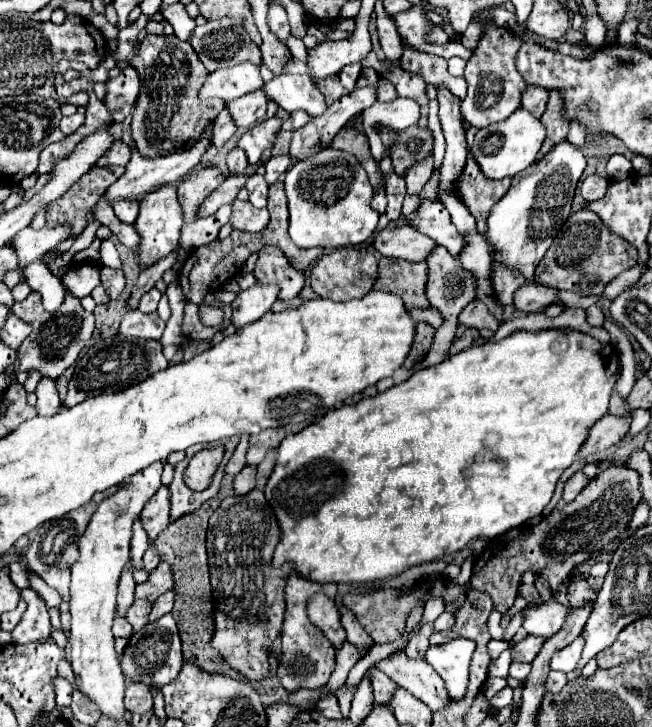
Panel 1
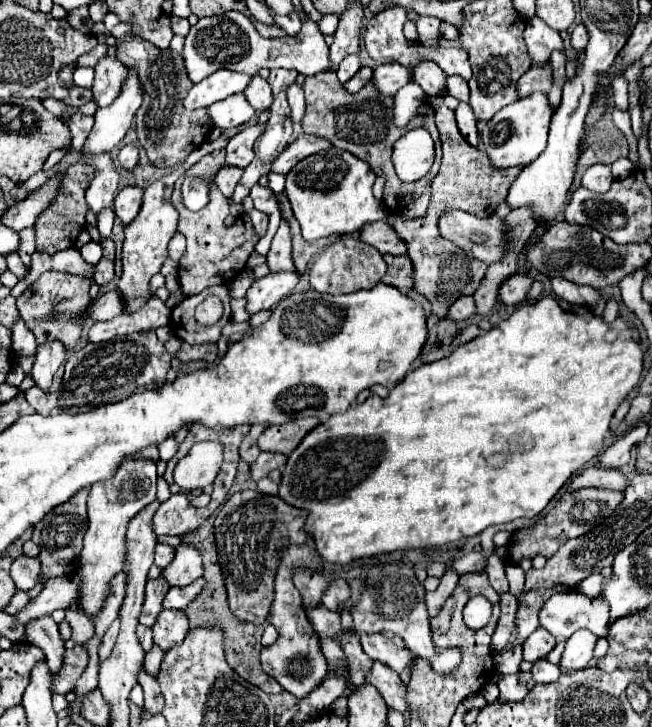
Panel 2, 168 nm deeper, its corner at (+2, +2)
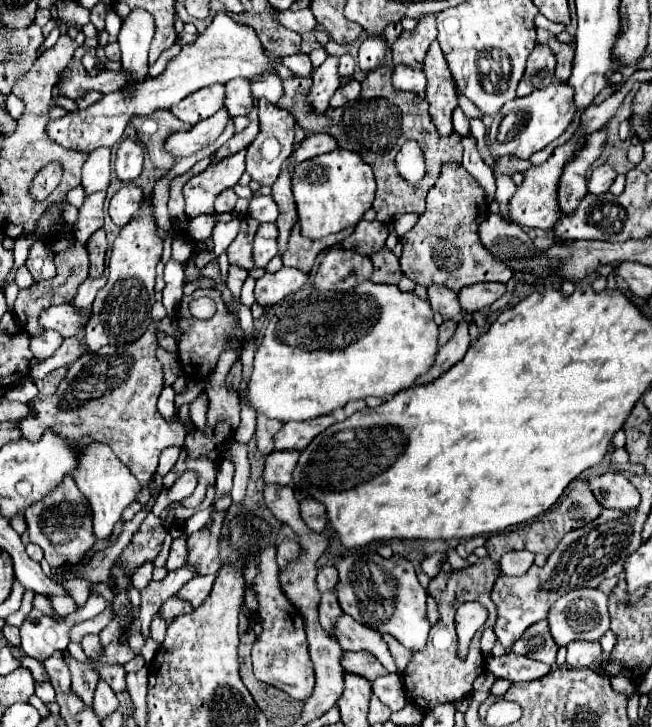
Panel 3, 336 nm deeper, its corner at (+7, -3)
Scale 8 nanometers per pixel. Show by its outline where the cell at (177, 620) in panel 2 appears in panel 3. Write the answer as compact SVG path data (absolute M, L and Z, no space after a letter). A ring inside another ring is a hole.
M171 597L171 599L167 599L165 603L163 603L163 607L159 609L159 615L167 621L167 623L171 623L173 619L177 619L179 615L185 615L185 613L191 613L193 609L189 607L189 603L185 603L185 601L181 601L181 599L177 599L177 597Z

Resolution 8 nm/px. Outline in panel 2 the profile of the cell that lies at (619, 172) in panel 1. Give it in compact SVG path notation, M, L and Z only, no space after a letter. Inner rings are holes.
M618 158L614 164L612 164L612 174L616 180L622 180L626 176L630 176L634 170L634 164L628 160L628 158Z

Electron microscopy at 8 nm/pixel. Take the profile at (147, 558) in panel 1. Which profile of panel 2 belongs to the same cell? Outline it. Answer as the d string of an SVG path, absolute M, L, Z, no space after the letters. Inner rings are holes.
M158 544L158 546L156 546L154 564L160 566L160 568L166 568L172 560L174 560L174 548L172 548L172 546L166 546L166 544Z

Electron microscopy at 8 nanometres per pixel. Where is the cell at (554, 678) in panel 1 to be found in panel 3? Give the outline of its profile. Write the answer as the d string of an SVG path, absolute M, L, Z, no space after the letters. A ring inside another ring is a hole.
M505 653L501 657L489 657L487 669L495 677L509 679L513 683L523 683L523 681L535 681L545 677L551 671L551 665L537 663L527 657L519 657L515 653Z

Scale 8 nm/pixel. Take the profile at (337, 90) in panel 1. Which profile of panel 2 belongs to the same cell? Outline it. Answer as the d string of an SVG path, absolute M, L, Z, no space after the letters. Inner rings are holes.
M322 72L322 74L314 74L308 76L304 80L302 86L304 94L306 94L306 114L302 118L302 130L306 134L316 134L322 136L326 140L330 140L336 148L346 150L366 162L370 162L370 166L374 168L376 174L382 174L386 178L384 182L384 206L388 208L388 212L400 214L410 202L414 202L416 198L420 198L426 192L426 186L434 180L436 172L438 172L438 164L432 166L430 174L426 174L426 178L422 178L420 182L412 182L412 184L404 184L396 172L394 172L394 164L392 164L392 146L394 142L404 136L406 132L414 130L414 128L426 128L436 144L436 158L440 160L442 148L440 148L440 138L438 138L438 130L434 124L434 108L430 104L422 104L422 108L418 110L418 114L404 126L398 128L392 122L392 110L394 110L394 96L384 98L382 94L378 94L378 90L374 90L374 82L368 82L358 94L350 94L344 90L344 86L338 82L334 72Z

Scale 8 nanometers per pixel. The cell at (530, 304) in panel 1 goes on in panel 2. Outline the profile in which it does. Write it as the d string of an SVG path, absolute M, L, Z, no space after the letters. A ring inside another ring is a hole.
M524 274L510 276L506 280L506 284L500 286L498 300L502 304L522 304L522 302L526 302L526 292L528 292L532 282L534 282L532 276L524 276Z

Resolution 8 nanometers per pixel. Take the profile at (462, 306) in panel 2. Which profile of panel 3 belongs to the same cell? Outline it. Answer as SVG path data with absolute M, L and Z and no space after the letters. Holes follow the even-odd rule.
M429 287L429 301L433 311L439 311L443 315L443 319L457 319L461 315L461 303L459 303L459 295L445 289L445 287Z

